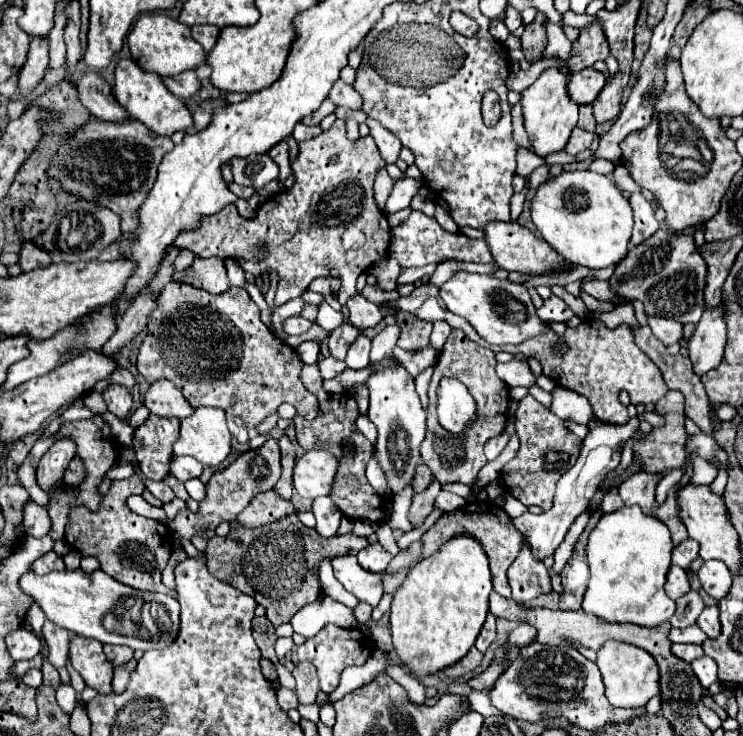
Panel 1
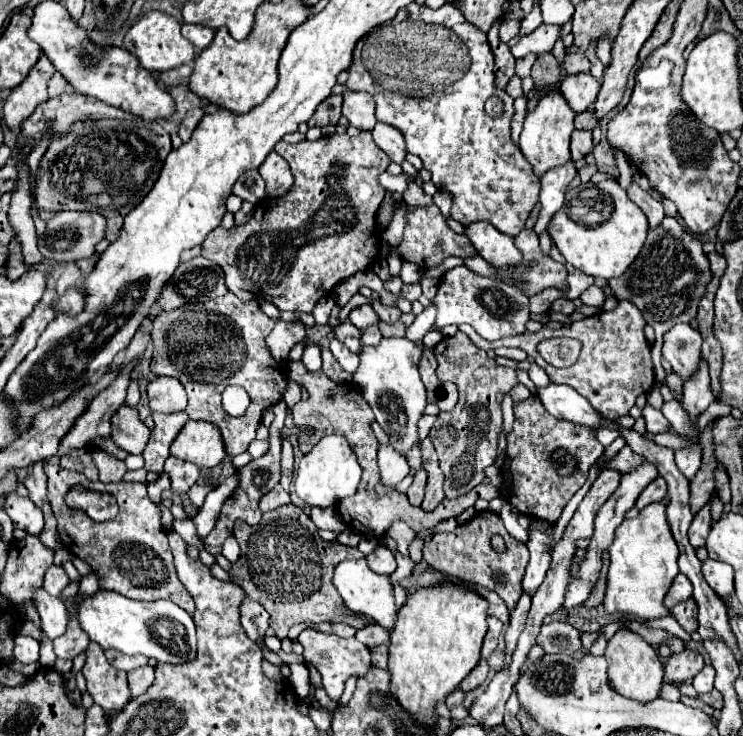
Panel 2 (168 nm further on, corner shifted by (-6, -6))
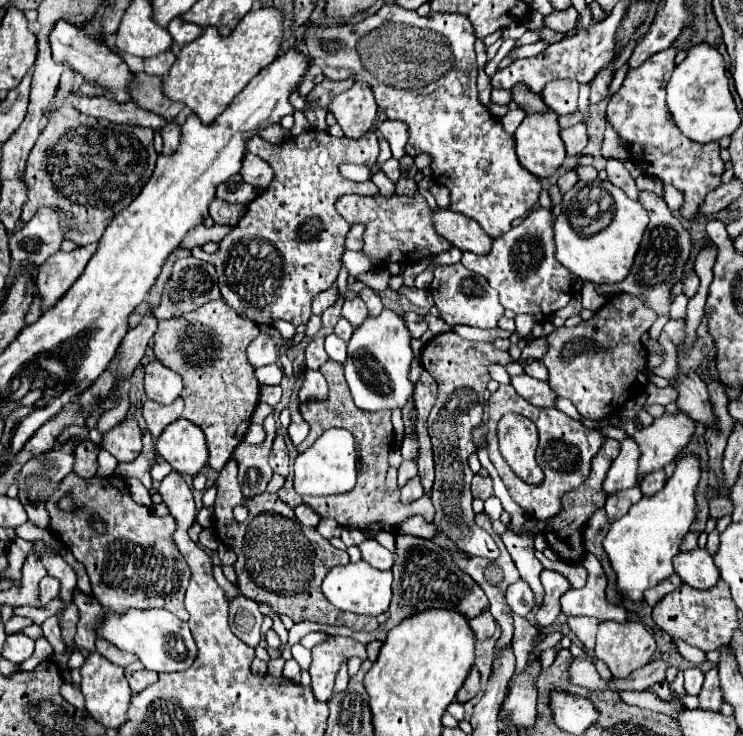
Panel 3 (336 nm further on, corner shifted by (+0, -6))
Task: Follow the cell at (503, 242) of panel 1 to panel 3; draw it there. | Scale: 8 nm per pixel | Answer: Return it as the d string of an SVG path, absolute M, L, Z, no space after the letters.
M437 210L433 214L433 222L435 230L461 252L469 250L473 254L485 256L493 246L493 238L489 238L475 220L465 218L463 214L451 210Z

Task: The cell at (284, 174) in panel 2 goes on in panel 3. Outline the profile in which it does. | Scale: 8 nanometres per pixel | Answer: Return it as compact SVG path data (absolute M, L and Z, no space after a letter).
M245 154L245 162L241 168L241 174L245 178L245 182L259 186L259 188L267 188L273 180L273 168L259 156L255 154Z

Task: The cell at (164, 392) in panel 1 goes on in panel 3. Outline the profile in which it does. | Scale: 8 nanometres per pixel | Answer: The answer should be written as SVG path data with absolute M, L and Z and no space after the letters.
M157 360L145 366L145 394L159 404L171 404L181 396L181 376L161 366Z

